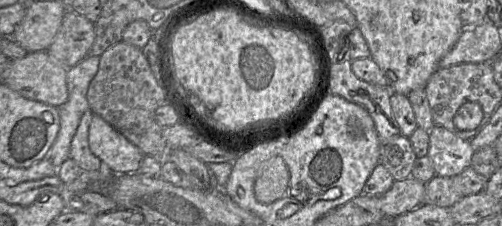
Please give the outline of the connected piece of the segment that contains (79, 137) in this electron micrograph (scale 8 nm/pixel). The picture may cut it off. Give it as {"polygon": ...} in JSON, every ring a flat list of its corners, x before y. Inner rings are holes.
{"polygon":[[89,108,82,116,72,139,69,158,73,159,82,171,96,171,104,167,102,161,89,148,88,133,93,112]]}

